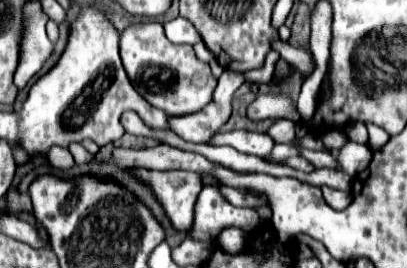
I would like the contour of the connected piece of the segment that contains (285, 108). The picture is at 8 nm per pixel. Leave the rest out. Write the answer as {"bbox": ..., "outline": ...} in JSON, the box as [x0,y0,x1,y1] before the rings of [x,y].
{"bbox":[248,91,300,123],"outline":[[[278,91],[278,93],[258,95],[256,101],[248,107],[248,117],[254,119],[254,121],[262,121],[262,119],[288,119],[292,123],[298,123],[300,111],[292,103],[290,95]]]}

